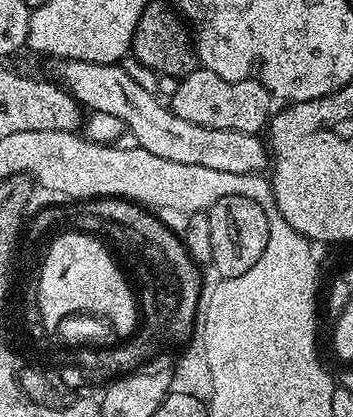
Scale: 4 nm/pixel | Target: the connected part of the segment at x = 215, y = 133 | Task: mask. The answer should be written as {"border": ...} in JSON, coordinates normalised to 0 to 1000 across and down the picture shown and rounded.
{"border":[[[181,141],[164,153],[164,197],[201,221],[249,269],[317,276],[371,312],[391,350],[408,353],[433,376],[501,386],[501,396],[581,396],[589,405],[626,405],[635,415],[745,415],[762,400],[762,353],[734,336],[731,321],[663,314],[657,305],[584,305],[501,281],[482,254],[439,240],[439,218],[411,213],[337,151],[244,151]]]}

